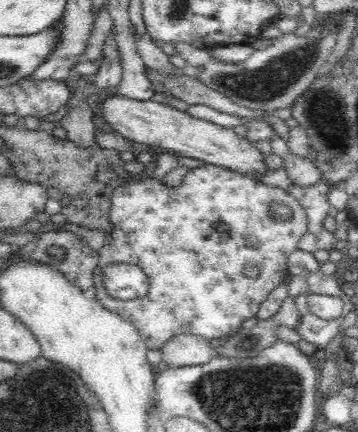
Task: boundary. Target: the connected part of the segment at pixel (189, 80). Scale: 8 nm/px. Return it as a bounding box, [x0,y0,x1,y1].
[144,66,266,118]

